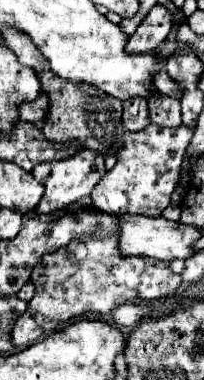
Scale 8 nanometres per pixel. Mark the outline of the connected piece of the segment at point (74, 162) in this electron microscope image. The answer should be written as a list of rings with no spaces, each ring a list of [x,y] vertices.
[[[78,150],[74,156],[60,160],[60,162],[42,162],[38,166],[34,166],[32,174],[38,182],[44,184],[46,192],[42,196],[42,202],[38,204],[40,214],[52,214],[56,210],[66,208],[70,202],[76,202],[82,196],[88,196],[92,192],[92,188],[98,184],[98,180],[102,178],[102,174],[106,172],[106,164],[104,164],[104,156],[98,150]]]

